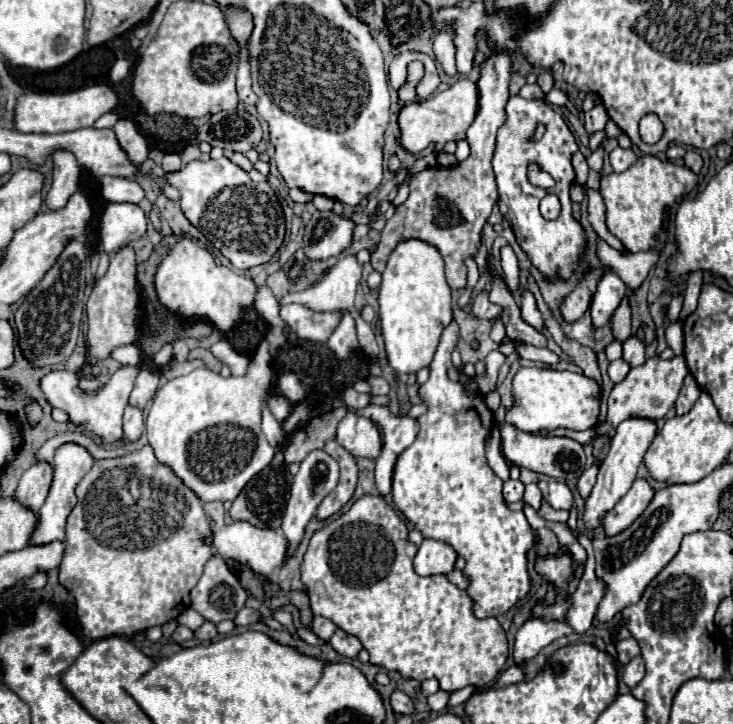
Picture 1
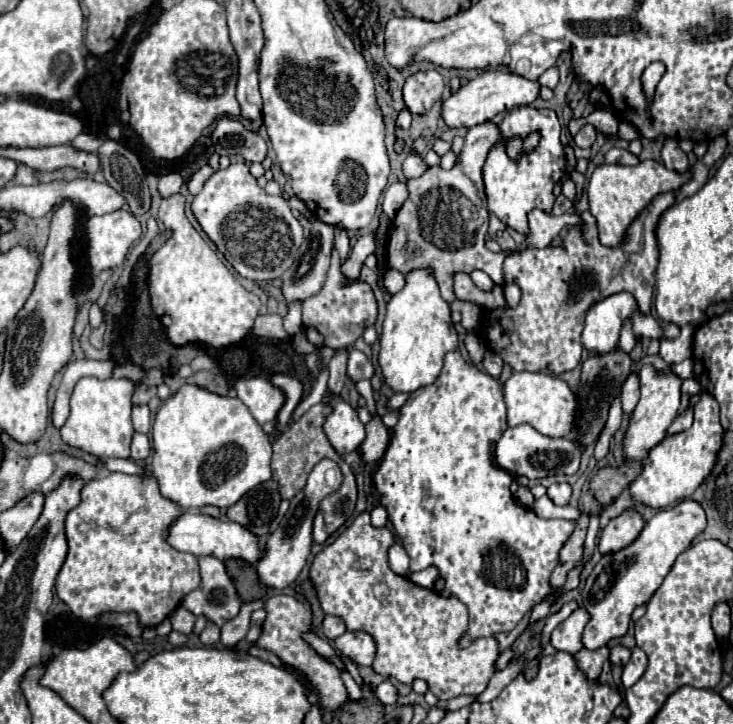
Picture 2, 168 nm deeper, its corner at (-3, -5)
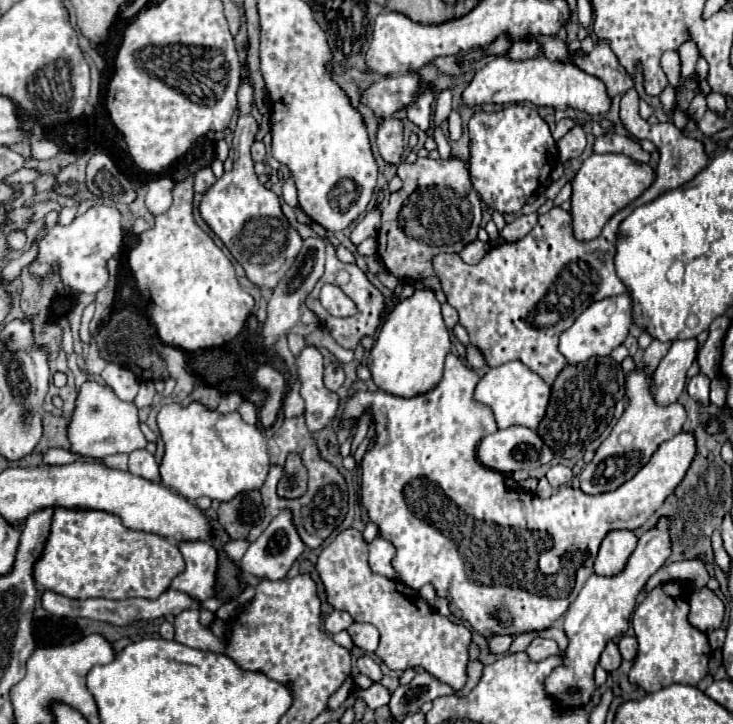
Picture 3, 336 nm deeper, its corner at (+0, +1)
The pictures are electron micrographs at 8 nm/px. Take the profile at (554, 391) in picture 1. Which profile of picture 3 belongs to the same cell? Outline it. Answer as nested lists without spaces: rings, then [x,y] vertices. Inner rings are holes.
[[[509,361],[509,363],[503,363],[499,367],[489,369],[479,379],[475,393],[473,393],[473,399],[481,405],[487,405],[493,411],[499,429],[513,427],[513,425],[535,429],[545,415],[549,391],[551,391],[549,385],[539,375],[529,371],[521,361]]]

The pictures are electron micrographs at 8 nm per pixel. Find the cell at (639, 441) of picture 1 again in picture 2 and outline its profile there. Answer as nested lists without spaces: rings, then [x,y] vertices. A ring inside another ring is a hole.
[[[644,365],[640,369],[640,391],[642,391],[640,401],[630,415],[630,421],[622,439],[626,461],[644,461],[650,449],[666,437],[666,429],[674,421],[680,407],[680,383],[682,383],[680,377],[676,377],[670,369],[658,371],[652,365]]]

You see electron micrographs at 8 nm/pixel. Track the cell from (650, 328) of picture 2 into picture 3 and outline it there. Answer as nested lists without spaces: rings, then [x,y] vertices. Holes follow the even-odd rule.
[[[623,293],[617,297],[607,297],[607,299],[601,299],[593,305],[589,305],[577,317],[577,321],[567,331],[561,333],[557,349],[561,351],[561,355],[565,357],[565,361],[569,365],[577,365],[591,357],[609,355],[615,347],[619,347],[625,341],[629,329],[631,329],[631,297],[629,297],[629,293]]]

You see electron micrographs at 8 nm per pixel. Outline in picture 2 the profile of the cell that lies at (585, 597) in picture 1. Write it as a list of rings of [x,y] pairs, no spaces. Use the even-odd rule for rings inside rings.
[[[578,607],[576,611],[572,611],[572,615],[562,621],[550,637],[550,643],[558,649],[558,651],[566,651],[566,653],[578,653],[580,649],[584,649],[582,645],[582,633],[584,627],[588,623],[588,611],[584,607]]]

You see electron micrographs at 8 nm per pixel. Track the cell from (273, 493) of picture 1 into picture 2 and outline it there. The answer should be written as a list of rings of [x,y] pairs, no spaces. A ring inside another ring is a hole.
[[[274,479],[258,485],[256,489],[248,491],[236,505],[228,509],[228,519],[240,523],[254,535],[268,535],[270,523],[278,515],[280,507],[280,493]]]

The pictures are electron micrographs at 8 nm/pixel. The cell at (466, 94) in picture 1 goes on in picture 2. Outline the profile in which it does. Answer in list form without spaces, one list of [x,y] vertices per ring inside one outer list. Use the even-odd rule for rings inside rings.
[[[484,71],[476,79],[464,83],[450,99],[446,99],[442,103],[440,117],[452,129],[460,129],[460,127],[470,129],[470,127],[474,127],[478,123],[484,123],[484,121],[494,119],[498,113],[510,111],[512,107],[520,107],[520,105],[532,103],[539,96],[539,93],[540,83],[538,81],[530,81],[530,79],[520,77],[516,73]]]

